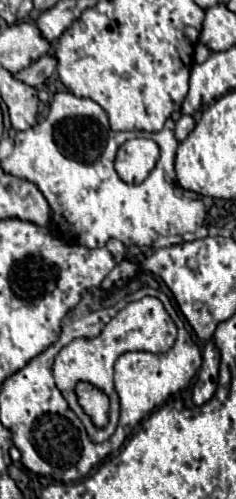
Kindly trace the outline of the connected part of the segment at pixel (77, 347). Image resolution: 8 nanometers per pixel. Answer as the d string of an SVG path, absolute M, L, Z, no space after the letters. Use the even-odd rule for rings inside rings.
M146 296L138 302L130 302L108 322L108 326L102 330L98 338L90 338L90 340L76 338L58 352L54 360L56 386L66 398L66 402L70 404L70 408L74 410L74 414L84 422L84 412L78 410L78 402L74 394L74 386L78 380L90 382L96 388L104 390L106 394L116 394L114 392L114 362L118 360L118 356L132 350L146 350L152 354L168 351L174 345L176 336L177 328L158 298ZM171 324L174 326L170 326Z

